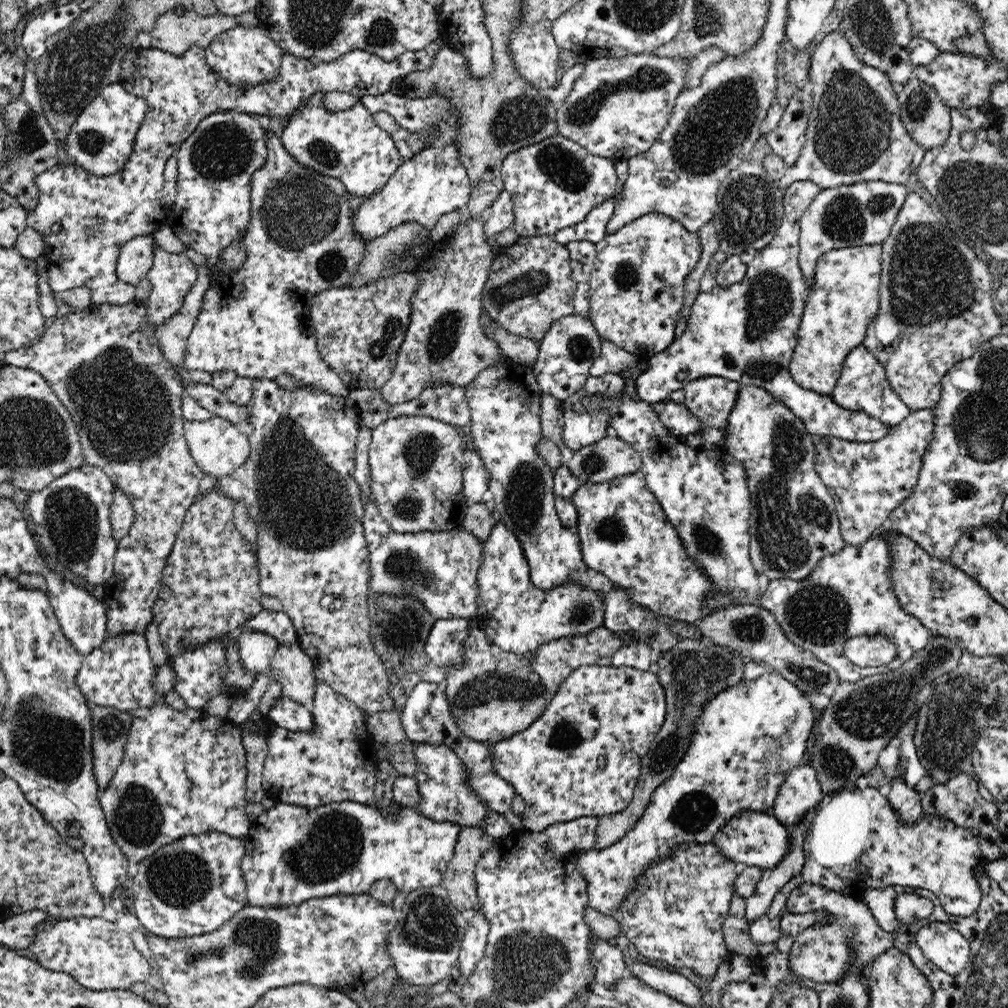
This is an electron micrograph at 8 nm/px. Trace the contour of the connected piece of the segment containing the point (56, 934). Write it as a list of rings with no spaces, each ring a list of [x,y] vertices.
[[[102,917],[52,919],[50,924],[40,928],[29,949],[38,964],[54,972],[69,974],[89,990],[127,990],[134,983],[146,983],[150,976],[150,965],[134,947],[131,934]]]

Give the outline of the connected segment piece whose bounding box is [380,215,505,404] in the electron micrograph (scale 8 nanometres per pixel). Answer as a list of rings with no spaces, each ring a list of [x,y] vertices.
[[[467,215],[464,220],[460,220],[448,234],[434,242],[436,246],[431,248],[431,252],[430,247],[427,248],[423,258],[410,272],[418,277],[418,290],[412,292],[408,300],[410,315],[392,377],[380,389],[386,402],[403,404],[415,400],[429,383],[450,383],[465,388],[484,369],[504,362],[505,356],[501,348],[485,333],[481,323],[482,290],[495,260],[492,241],[485,232],[485,216]]]

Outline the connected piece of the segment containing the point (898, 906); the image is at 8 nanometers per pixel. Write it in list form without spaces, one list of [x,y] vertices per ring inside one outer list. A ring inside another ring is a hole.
[[[898,893],[894,901],[894,915],[899,926],[908,926],[918,920],[928,918],[934,910],[934,903],[924,898],[919,893],[902,894]]]

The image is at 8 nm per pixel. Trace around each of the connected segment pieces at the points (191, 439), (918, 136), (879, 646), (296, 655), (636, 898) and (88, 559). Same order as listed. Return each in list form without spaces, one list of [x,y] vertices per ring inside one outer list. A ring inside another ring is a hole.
[[[214,415],[204,421],[185,421],[183,429],[190,453],[205,474],[210,474],[218,479],[227,477],[233,470],[242,466],[250,455],[251,445],[246,428],[220,416]]]
[[[912,76],[903,86],[903,90],[897,93],[899,107],[901,108],[900,116],[906,130],[910,136],[925,150],[940,146],[950,132],[950,107],[944,104],[944,101],[938,96],[933,86],[924,84],[915,76]]]
[[[883,634],[862,635],[845,642],[844,655],[856,666],[874,668],[898,658],[898,646]]]
[[[294,640],[288,645],[279,645],[271,659],[273,680],[282,685],[282,695],[304,705],[309,711],[313,708],[316,681],[314,681],[314,662],[301,650]]]
[[[695,842],[679,846],[674,858],[652,864],[642,880],[640,888],[618,909],[614,919],[622,925],[622,935],[628,938],[638,953],[650,960],[663,960],[683,970],[690,970],[699,979],[710,980],[715,977],[718,966],[730,951],[722,938],[722,926],[726,921],[731,899],[735,894],[736,863],[722,854],[712,842],[698,844]]]
[[[83,463],[78,468],[72,468],[66,474],[55,478],[46,488],[29,494],[26,508],[34,522],[34,532],[38,534],[40,544],[44,546],[48,558],[64,564],[90,584],[103,585],[113,575],[119,545],[113,533],[112,515],[110,515],[115,489],[110,477],[102,468]]]

